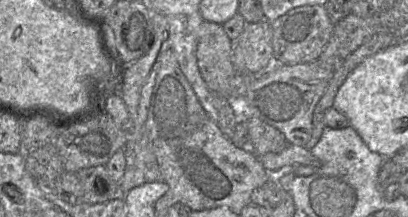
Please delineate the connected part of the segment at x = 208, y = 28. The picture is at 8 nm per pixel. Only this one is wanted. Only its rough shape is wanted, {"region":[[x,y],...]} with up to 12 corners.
{"region":[[202,22],[196,58],[208,88],[231,97],[232,40]]}

